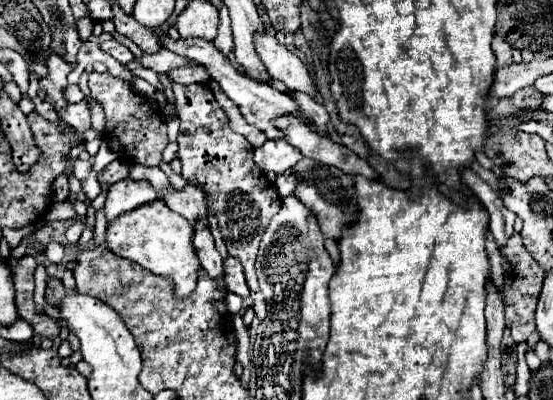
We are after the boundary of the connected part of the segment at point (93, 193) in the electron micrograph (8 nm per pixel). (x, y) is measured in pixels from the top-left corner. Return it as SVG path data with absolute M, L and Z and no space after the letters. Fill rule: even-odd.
M92 170L92 172L88 174L88 178L80 182L80 184L82 184L82 190L84 190L84 194L86 194L88 200L94 200L94 198L100 194L100 184L98 184L98 180L96 180L96 174L98 174L98 172Z

